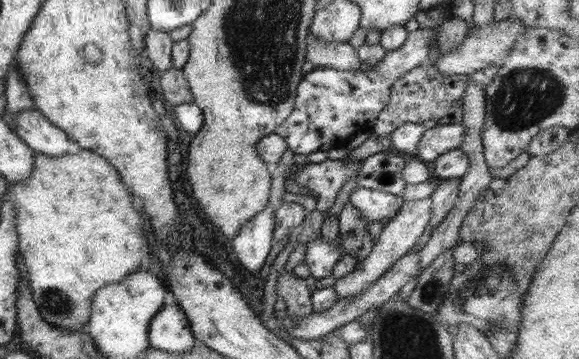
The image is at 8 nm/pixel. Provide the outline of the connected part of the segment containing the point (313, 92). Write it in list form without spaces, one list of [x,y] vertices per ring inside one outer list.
[[[438,28],[416,29],[407,35],[402,47],[385,53],[381,62],[376,64],[370,71],[358,69],[356,71],[338,71],[336,68],[316,68],[303,76],[297,87],[292,113],[280,124],[275,134],[280,135],[286,141],[288,149],[294,154],[309,155],[317,151],[328,152],[331,148],[342,146],[352,136],[358,133],[370,131],[372,126],[367,121],[376,119],[380,111],[386,107],[390,99],[391,85],[408,71],[428,61],[428,51],[432,45],[436,45]]]

